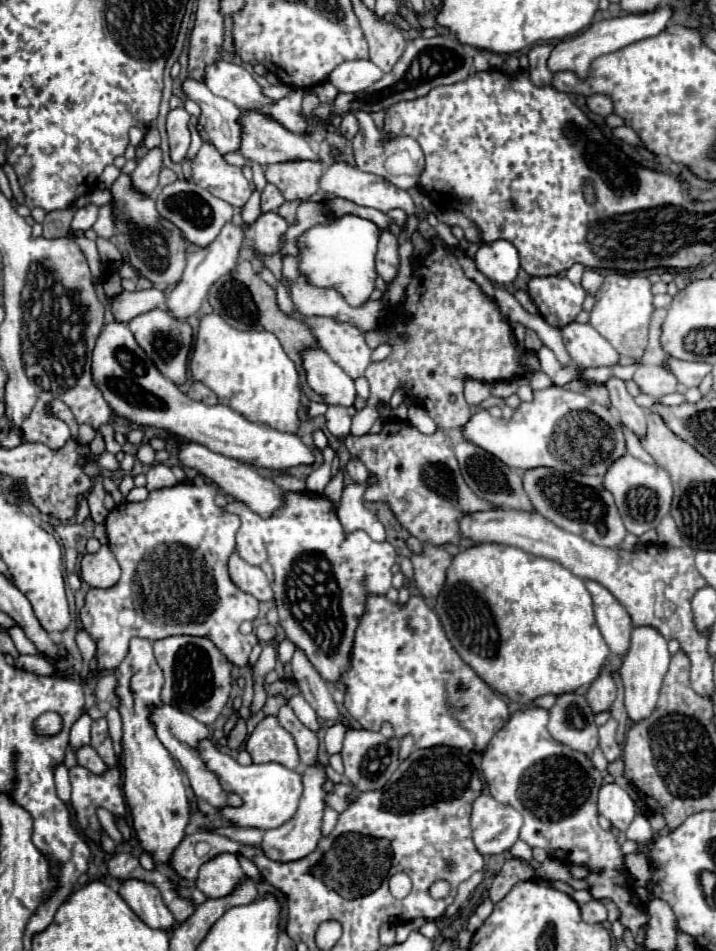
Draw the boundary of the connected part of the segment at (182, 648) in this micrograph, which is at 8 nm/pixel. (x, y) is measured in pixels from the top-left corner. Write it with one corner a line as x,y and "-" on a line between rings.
169,636
153,644
157,664
163,670
165,684
161,690
163,704
171,704
181,712
191,714
203,724
213,724
229,700
231,664
225,654
209,640
197,636

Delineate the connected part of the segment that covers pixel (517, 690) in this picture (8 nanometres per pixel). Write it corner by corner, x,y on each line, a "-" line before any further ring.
479,544
473,546
473,550
459,552
449,566
447,582
437,598
435,612
459,656
495,692
523,706
545,694
563,696
575,692
579,686
589,686
599,678
611,654
595,624
585,582
561,564
513,546

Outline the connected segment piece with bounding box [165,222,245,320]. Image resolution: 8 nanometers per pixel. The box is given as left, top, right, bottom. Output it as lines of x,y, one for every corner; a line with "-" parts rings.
227,222
221,230
221,234
217,236
217,242
205,246
205,248
199,248
197,252
193,252
187,260
187,268
181,276
181,282
171,290
169,298
167,298
167,312
175,318
175,320
187,320
189,316
195,316
203,302
207,300
207,294
209,294
209,288
223,276
223,274
229,274
235,264
237,264
237,256
241,252
241,242
243,242
243,236
245,236
245,228
241,226
235,226
231,222

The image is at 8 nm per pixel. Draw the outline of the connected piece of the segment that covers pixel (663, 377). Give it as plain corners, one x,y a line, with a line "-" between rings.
655,310
653,320
651,320
651,330
649,330
649,346
641,358
643,364
637,368
637,372
633,376
633,380
637,382
641,392
649,394
653,398
663,398
663,396
675,392
675,388
677,388
677,378
661,366
665,352
661,350
659,334
661,334
661,322
665,320
665,314
667,314
667,310

